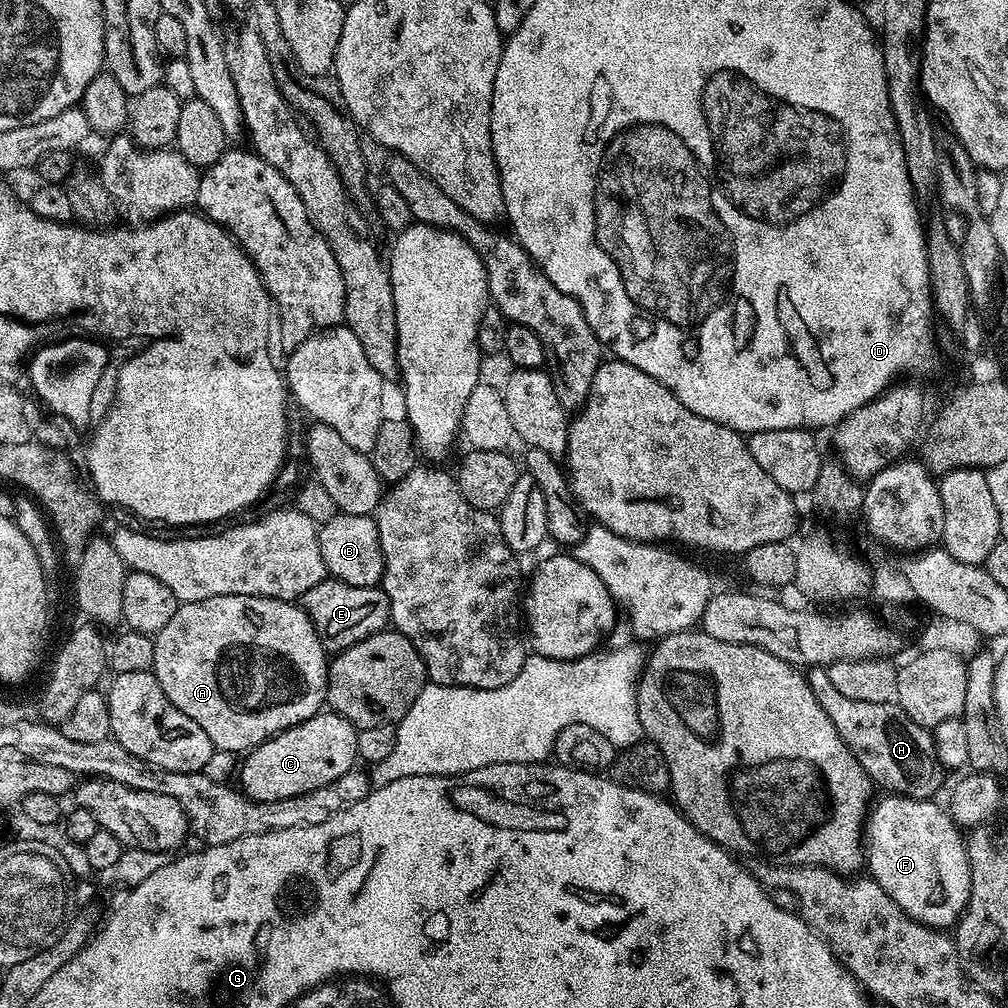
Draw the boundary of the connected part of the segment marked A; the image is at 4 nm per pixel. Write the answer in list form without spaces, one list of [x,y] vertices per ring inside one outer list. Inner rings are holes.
[[[246,594],[184,602],[154,639],[152,671],[166,698],[206,730],[213,749],[247,753],[325,707],[330,656],[299,603]]]

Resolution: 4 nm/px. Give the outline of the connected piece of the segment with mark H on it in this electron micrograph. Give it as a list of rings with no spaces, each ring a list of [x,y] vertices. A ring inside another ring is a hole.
[[[816,666],[807,673],[808,685],[814,690],[814,698],[818,698],[818,704],[826,714],[830,714],[830,722],[838,730],[838,734],[846,742],[846,746],[858,758],[858,762],[866,770],[873,785],[885,784],[889,793],[897,796],[909,796],[912,800],[932,800],[935,792],[944,784],[944,772],[946,765],[940,759],[939,750],[936,748],[935,735],[929,729],[918,726],[914,718],[906,714],[899,704],[883,704],[882,702],[858,702],[854,698],[846,698],[838,689],[830,683],[827,671],[823,667]]]

